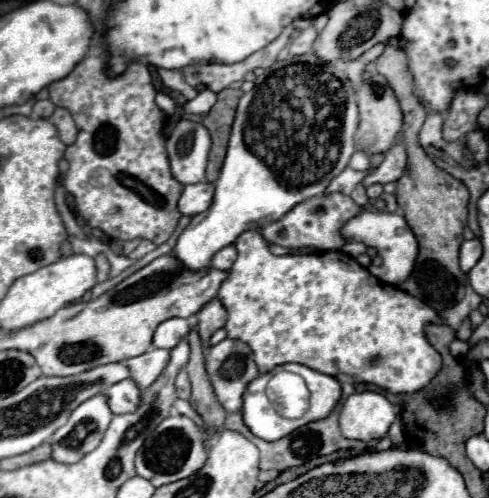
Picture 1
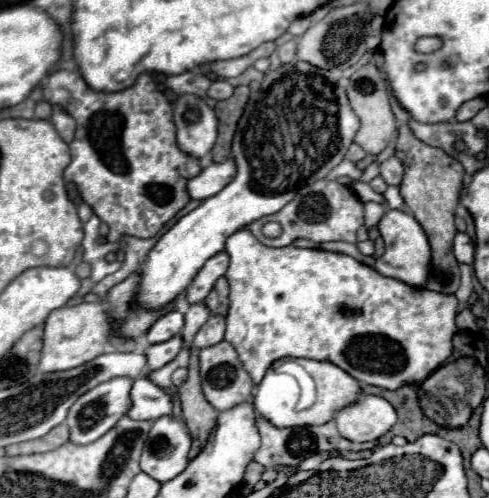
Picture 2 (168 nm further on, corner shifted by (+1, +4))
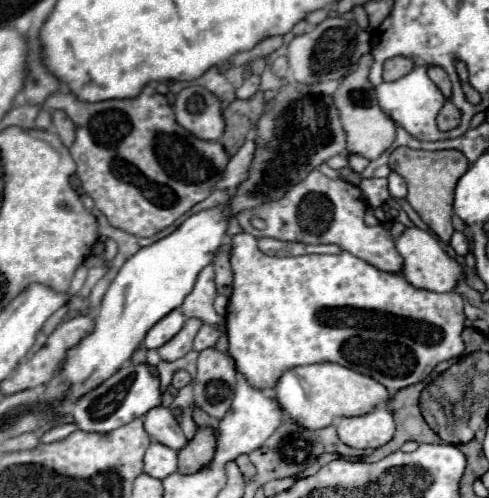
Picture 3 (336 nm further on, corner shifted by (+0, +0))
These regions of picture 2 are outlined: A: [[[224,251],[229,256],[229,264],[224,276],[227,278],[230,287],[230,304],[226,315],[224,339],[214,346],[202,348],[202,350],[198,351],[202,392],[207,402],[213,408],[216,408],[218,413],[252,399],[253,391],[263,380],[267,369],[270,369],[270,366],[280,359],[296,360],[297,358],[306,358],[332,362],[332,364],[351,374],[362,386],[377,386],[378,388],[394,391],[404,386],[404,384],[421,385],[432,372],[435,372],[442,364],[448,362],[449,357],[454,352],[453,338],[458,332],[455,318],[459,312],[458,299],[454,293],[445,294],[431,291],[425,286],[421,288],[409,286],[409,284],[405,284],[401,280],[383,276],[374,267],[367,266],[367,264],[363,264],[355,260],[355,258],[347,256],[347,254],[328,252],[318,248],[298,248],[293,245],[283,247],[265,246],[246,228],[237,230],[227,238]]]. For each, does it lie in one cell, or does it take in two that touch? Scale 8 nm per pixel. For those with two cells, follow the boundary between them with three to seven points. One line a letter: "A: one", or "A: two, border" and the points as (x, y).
A: two, border (223, 339), (235, 350), (240, 364), (248, 373), (254, 387)

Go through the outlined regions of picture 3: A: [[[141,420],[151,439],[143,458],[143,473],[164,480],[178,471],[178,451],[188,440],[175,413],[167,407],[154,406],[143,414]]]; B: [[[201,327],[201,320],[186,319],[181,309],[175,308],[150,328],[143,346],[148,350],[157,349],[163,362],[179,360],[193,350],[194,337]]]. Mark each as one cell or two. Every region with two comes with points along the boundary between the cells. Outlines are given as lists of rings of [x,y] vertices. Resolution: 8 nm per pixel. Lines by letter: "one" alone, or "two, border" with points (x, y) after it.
A: two, border (151, 441), (158, 440), (178, 450)
B: two, border (187, 319), (182, 327), (157, 349)

